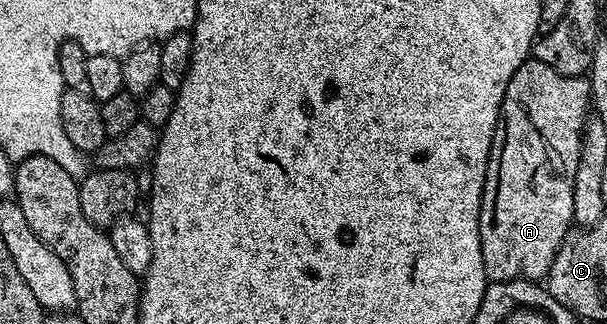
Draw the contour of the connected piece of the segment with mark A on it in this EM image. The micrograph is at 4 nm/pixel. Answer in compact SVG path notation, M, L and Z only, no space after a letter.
M528 57L513 73L509 85L505 89L503 104L499 107L499 124L495 127L495 136L491 142L491 156L485 177L485 189L481 201L481 217L479 218L479 232L481 233L481 257L485 261L485 273L492 283L513 281L514 279L529 279L532 281L546 280L549 269L553 265L553 257L557 257L557 249L567 238L573 227L573 177L577 177L577 161L581 153L581 141L589 118L591 101L590 78L577 75L562 75L549 65L545 65L534 57Z

